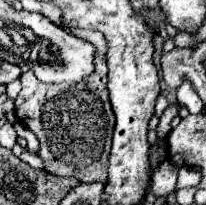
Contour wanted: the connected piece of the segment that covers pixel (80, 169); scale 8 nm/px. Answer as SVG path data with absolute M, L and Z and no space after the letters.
M67 29L68 34L90 42L96 48L94 72L78 84L44 84L32 72L20 76L22 90L16 98L18 120L36 134L40 148L38 156L44 162L44 170L60 178L76 178L82 184L108 182L108 156L110 140L114 132L114 112L110 108L106 90L106 40L94 30Z

